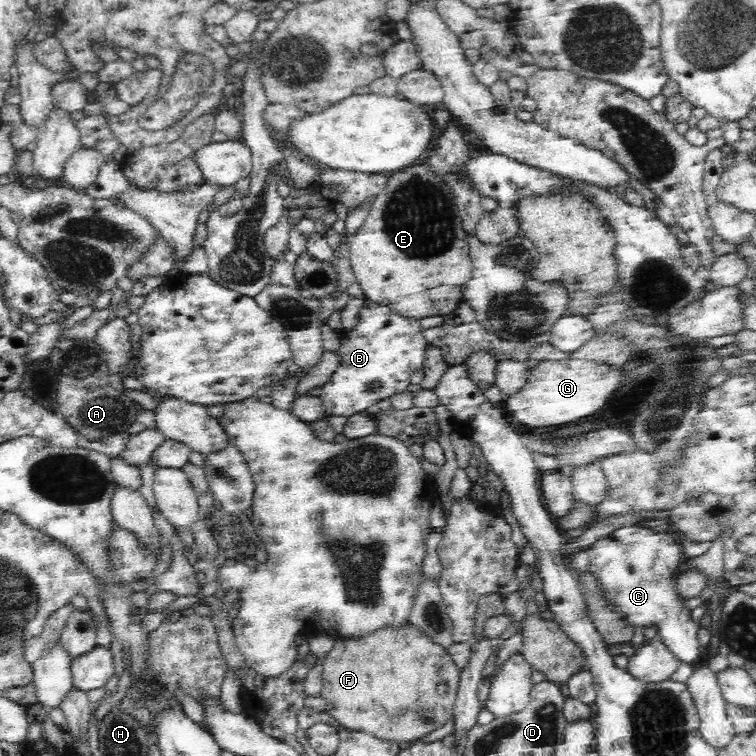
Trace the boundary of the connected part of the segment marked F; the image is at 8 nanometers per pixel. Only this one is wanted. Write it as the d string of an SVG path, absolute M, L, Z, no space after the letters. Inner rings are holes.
M411 624L400 628L400 630L396 630L395 628L380 628L380 630L376 630L376 633L366 636L366 638L336 640L332 650L325 656L322 666L323 687L321 696L326 703L326 712L347 730L370 734L376 739L385 741L386 743L398 743L398 745L400 745L402 742L410 742L412 744L420 741L421 738L430 734L430 732L434 732L434 730L438 730L438 728L441 729L454 714L453 709L459 690L461 672L458 670L458 666L456 666L446 649L442 648L439 644L434 644L427 636L424 636L424 634L419 631L419 628Z

